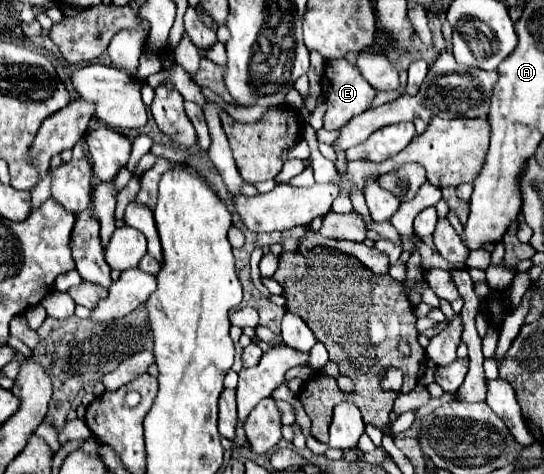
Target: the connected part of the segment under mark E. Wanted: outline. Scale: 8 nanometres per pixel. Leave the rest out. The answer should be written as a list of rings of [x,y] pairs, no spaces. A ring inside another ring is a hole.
[[[343,57],[327,61],[325,71],[323,71],[323,99],[325,99],[325,105],[327,105],[327,111],[325,111],[325,117],[323,117],[323,127],[327,131],[341,129],[341,125],[345,125],[351,117],[367,111],[371,107],[375,95],[377,95],[377,91],[363,79],[357,65],[349,63]]]

